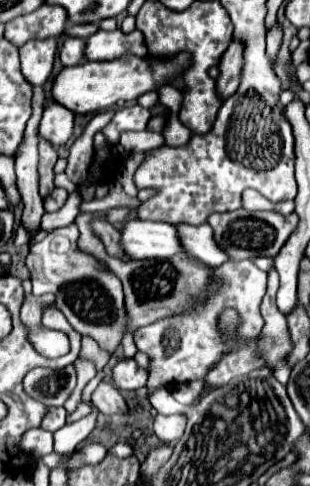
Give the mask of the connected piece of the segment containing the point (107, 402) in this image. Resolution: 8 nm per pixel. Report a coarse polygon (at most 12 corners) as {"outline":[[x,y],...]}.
{"outline":[[111,382],[93,392],[93,406],[105,414],[127,410],[125,398]]}

